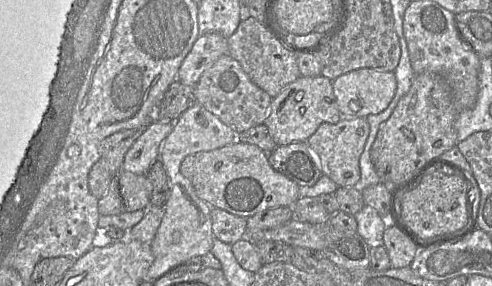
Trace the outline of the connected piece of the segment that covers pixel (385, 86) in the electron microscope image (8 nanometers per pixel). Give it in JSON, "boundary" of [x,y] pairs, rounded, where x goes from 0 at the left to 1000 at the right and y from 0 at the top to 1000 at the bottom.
{"boundary":[[[734,238],[675,283],[685,374],[703,416],[780,388],[799,350],[807,280],[801,248]]]}

